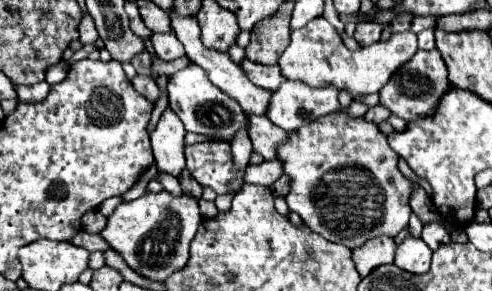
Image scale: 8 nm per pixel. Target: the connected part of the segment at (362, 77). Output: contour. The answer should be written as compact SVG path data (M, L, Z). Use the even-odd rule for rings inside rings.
M323 18L311 20L305 28L293 30L291 44L279 58L281 74L287 80L301 80L309 84L311 88L321 88L333 84L337 90L347 90L351 98L359 98L363 94L379 92L393 72L397 72L407 60L411 60L417 52L417 34L407 32L395 32L389 40L379 40L367 48L349 50L337 30Z

